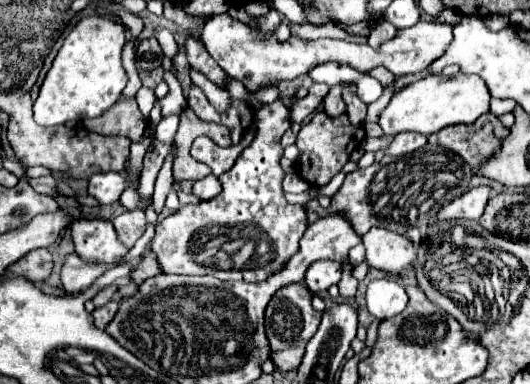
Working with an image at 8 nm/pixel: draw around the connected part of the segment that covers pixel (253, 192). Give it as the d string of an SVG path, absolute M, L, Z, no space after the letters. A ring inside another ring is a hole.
M276 100L272 104L262 106L254 114L254 122L258 126L254 142L242 150L236 164L220 176L222 192L198 204L186 204L178 212L170 214L162 222L156 224L156 234L152 238L152 252L158 258L160 270L164 274L188 274L188 276L204 276L210 274L220 280L242 280L242 282L260 282L270 274L278 272L286 260L298 250L298 240L306 230L306 212L300 204L290 204L282 192L282 178L286 176L278 164L282 156L280 138L290 128L290 110L284 102Z

